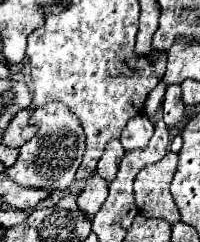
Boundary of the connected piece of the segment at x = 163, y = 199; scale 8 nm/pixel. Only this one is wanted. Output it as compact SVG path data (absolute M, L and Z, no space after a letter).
M166 153L166 157L154 165L144 167L134 179L136 207L144 217L160 217L170 225L180 221L178 207L170 195L170 181L176 173L178 155Z

